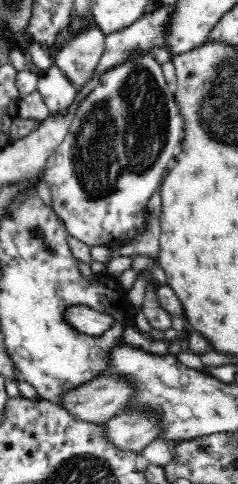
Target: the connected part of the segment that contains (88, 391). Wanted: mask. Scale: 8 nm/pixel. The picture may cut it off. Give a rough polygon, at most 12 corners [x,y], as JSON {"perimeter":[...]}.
{"perimeter":[[102,374],[70,398],[78,421],[102,424],[121,413],[132,387]]}

